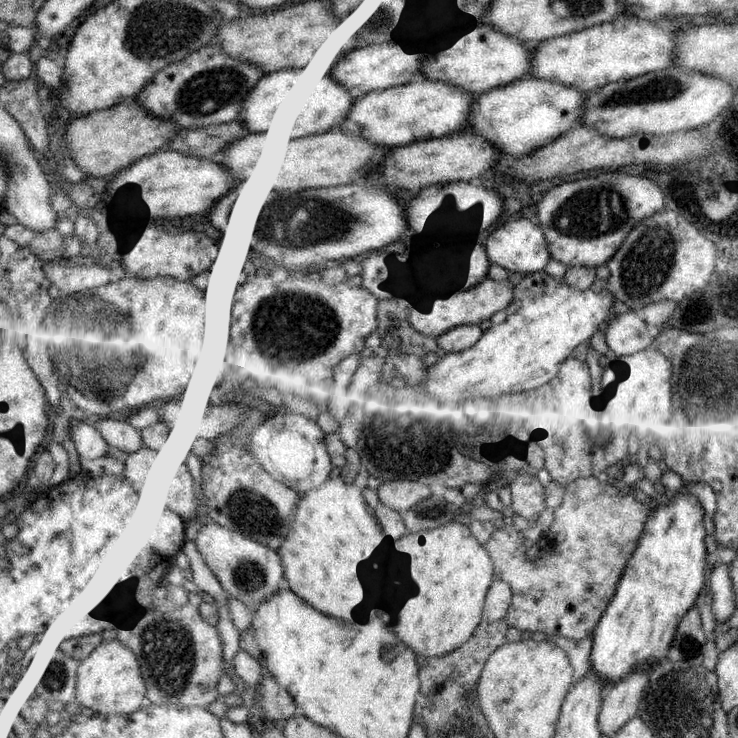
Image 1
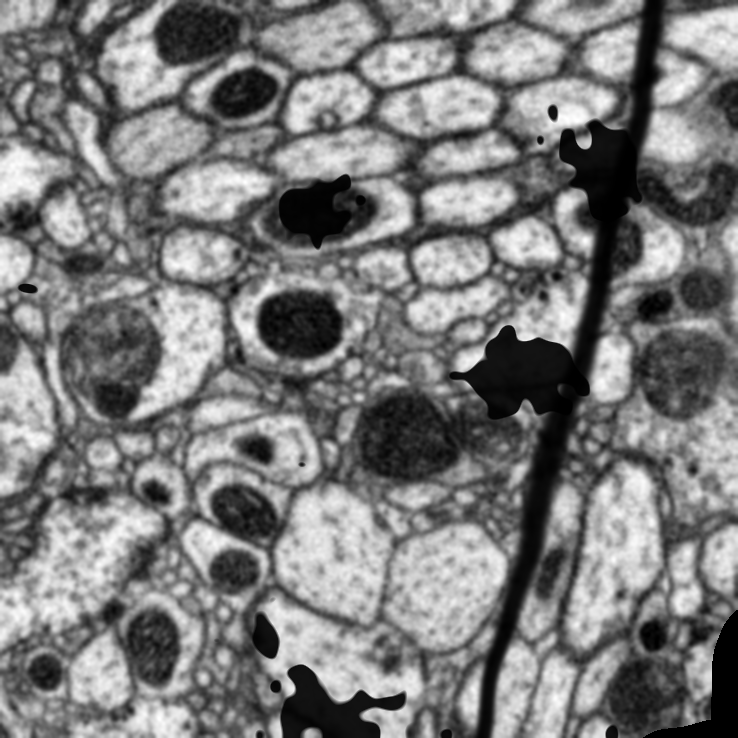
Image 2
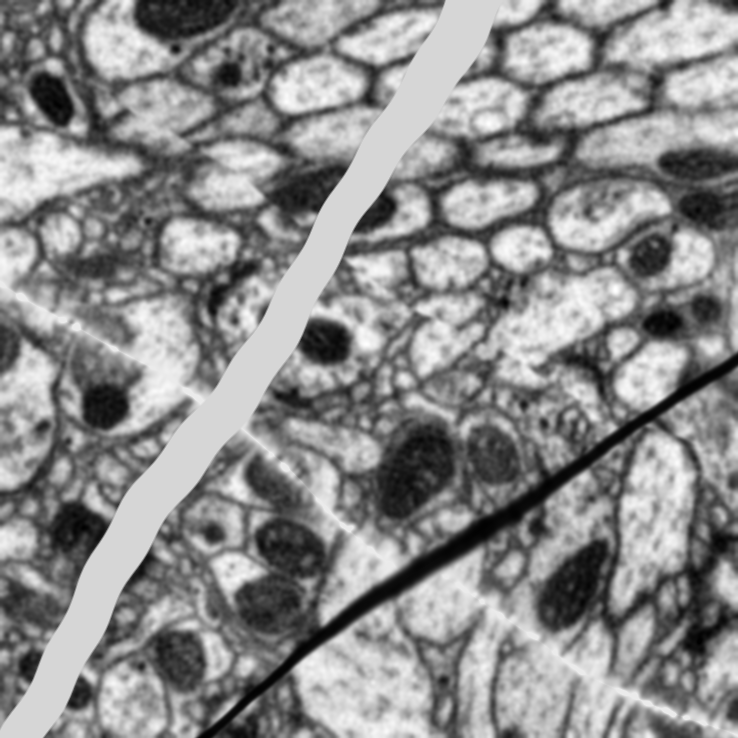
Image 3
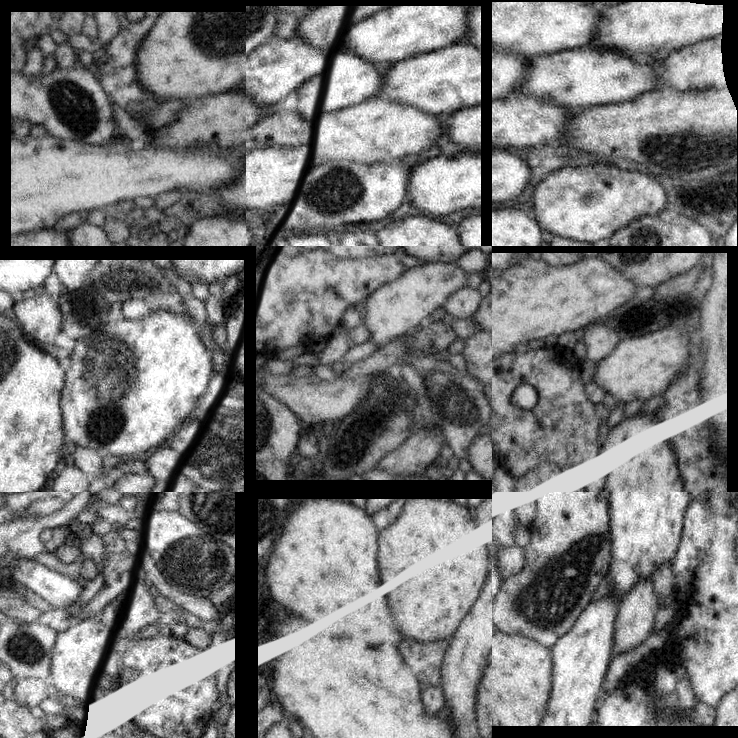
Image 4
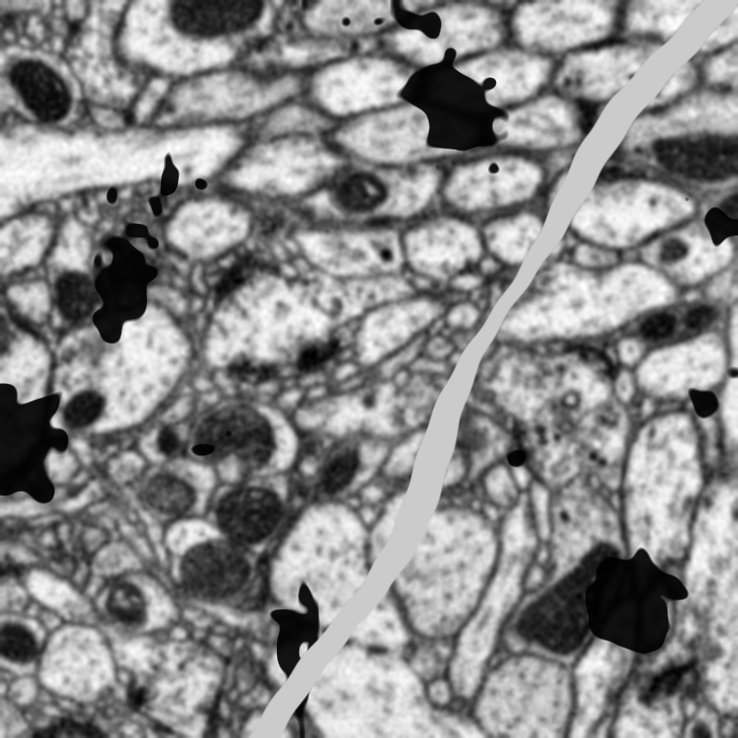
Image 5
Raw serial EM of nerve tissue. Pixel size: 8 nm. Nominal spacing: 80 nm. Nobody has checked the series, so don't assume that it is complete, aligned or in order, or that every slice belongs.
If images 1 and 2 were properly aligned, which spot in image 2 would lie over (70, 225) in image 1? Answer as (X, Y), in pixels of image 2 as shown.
(99, 235)

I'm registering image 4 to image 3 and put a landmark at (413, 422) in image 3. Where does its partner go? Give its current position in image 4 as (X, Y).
(374, 372)

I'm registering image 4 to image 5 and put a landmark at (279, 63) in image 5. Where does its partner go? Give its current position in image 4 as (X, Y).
(288, 73)

